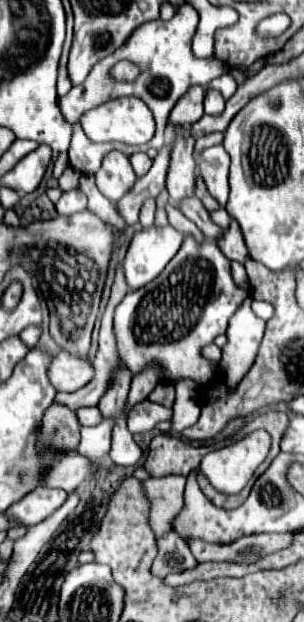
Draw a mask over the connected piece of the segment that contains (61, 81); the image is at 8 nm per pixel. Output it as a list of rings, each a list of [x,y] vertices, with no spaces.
[[[64,43],[64,49],[62,49],[62,57],[60,57],[60,65],[58,65],[58,97],[66,95],[72,85],[70,85],[70,79],[68,79],[68,71],[66,71],[66,65],[68,65],[68,51],[70,51],[70,43]]]

